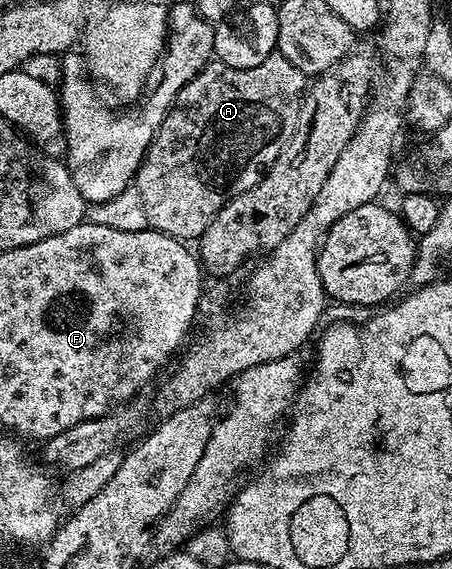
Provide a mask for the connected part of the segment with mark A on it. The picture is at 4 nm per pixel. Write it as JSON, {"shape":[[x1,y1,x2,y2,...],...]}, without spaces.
{"shape":[[279,54,264,58,260,66,252,66,248,70,224,66,224,62,216,59,206,64,204,70,200,70,200,74,196,74,196,78,192,78,192,82,188,82,188,86,184,86,184,90,180,90,180,94,174,99,170,113,166,115,164,122,160,122,160,130,156,130,138,168,138,175,134,177,133,187,137,188,140,194,140,202,144,202,144,218,147,225,155,232,163,232,165,236,173,236,183,242,194,242,202,237,218,211,232,198,244,194,244,190,252,190,252,186,256,186,256,182,260,182,262,175,270,169,272,162,280,158,280,150,284,150,284,146,290,141,291,132,298,124,298,108,302,105,302,97,305,96,307,87,308,76,298,70,288,58]]}

